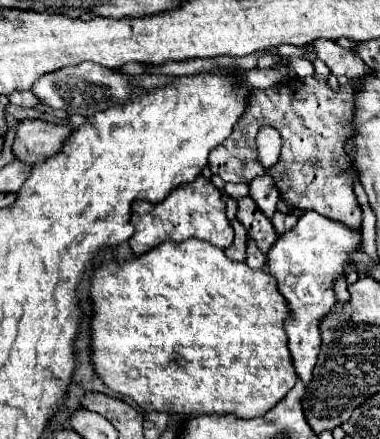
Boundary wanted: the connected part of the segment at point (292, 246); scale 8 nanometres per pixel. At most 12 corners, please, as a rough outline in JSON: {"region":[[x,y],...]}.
{"region":[[306,210],[268,252],[304,384],[362,232]]}

